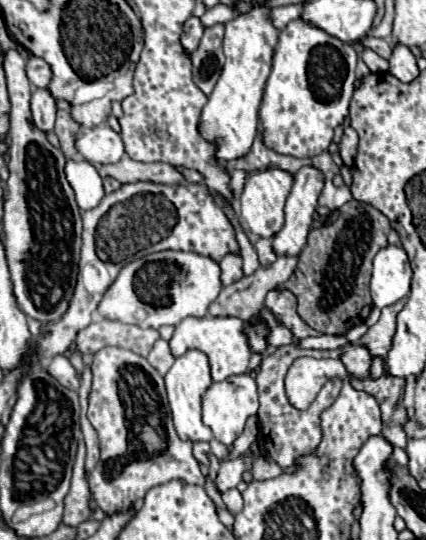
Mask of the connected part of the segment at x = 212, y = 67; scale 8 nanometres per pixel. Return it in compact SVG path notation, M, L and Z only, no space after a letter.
M221 23L207 27L197 51L193 51L193 81L195 85L209 95L221 75L225 55L223 55L223 31L225 27Z

